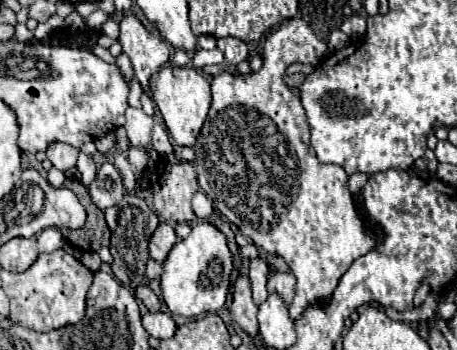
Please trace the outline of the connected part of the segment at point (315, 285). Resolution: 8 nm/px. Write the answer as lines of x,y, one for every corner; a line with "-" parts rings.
301,17
287,19
267,37
265,61
257,73
239,75
223,71
213,75
211,109
201,135
197,137
197,145
193,147
197,155
195,171
199,187
213,201
213,207
229,223
237,225
241,235
249,237
257,247
283,257
291,267
291,273
297,277
297,295
289,307
293,319
297,319
311,301
327,299
349,265
377,245
377,239
365,231
365,225
355,211
353,197
347,189
347,173
339,165
321,165
315,159
315,153
309,147
305,109
301,107
299,97
283,81
283,73
291,63
318,67
327,55
327,43
319,41

